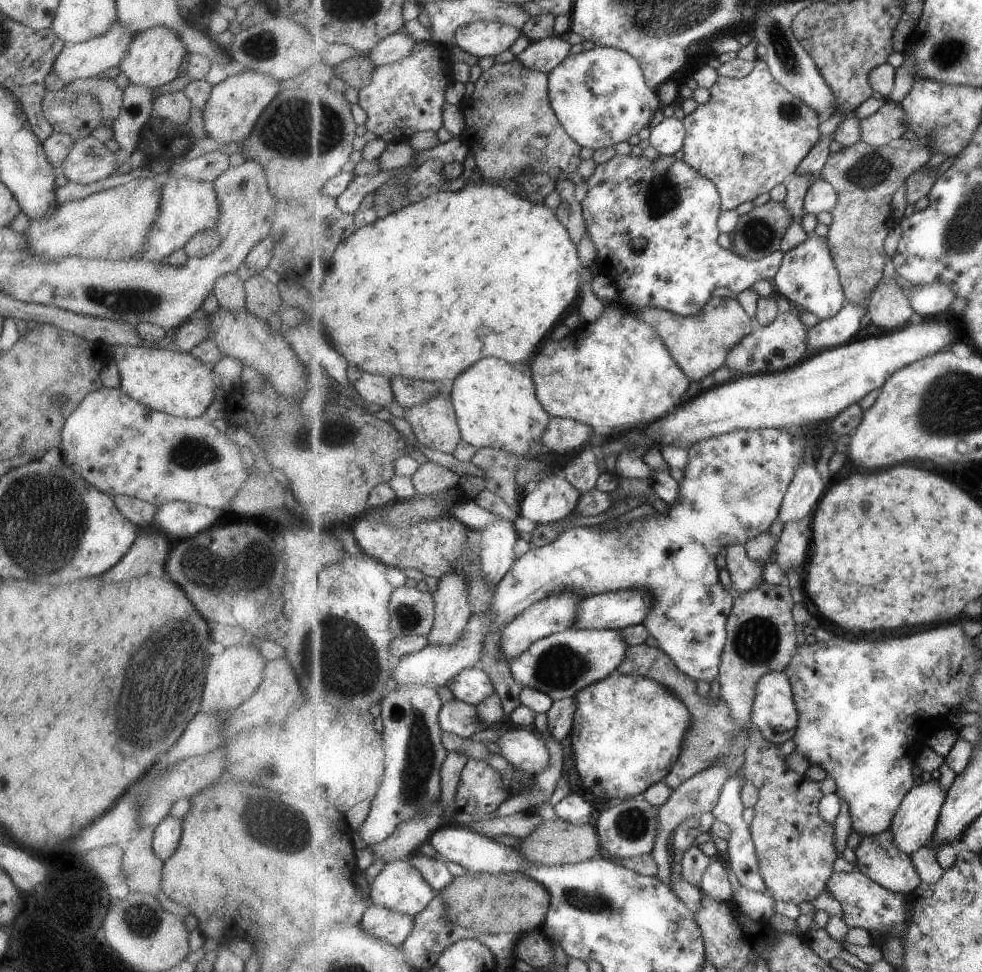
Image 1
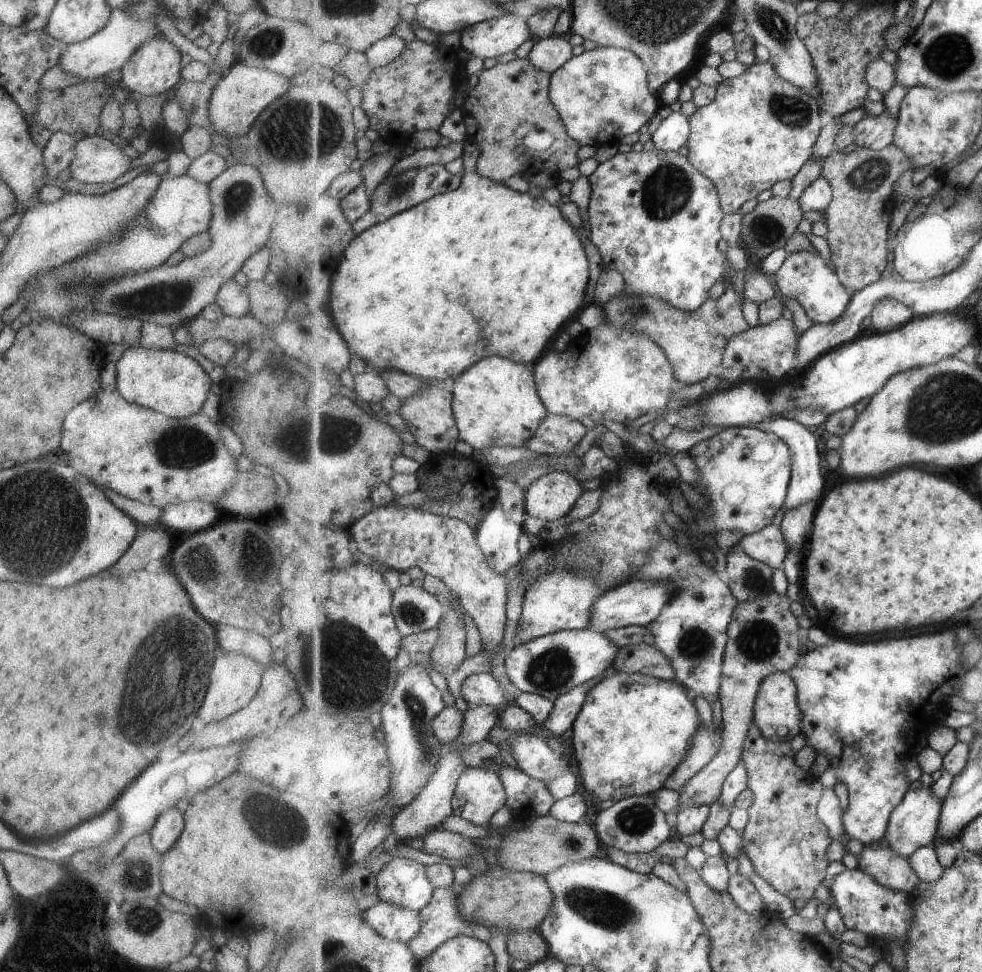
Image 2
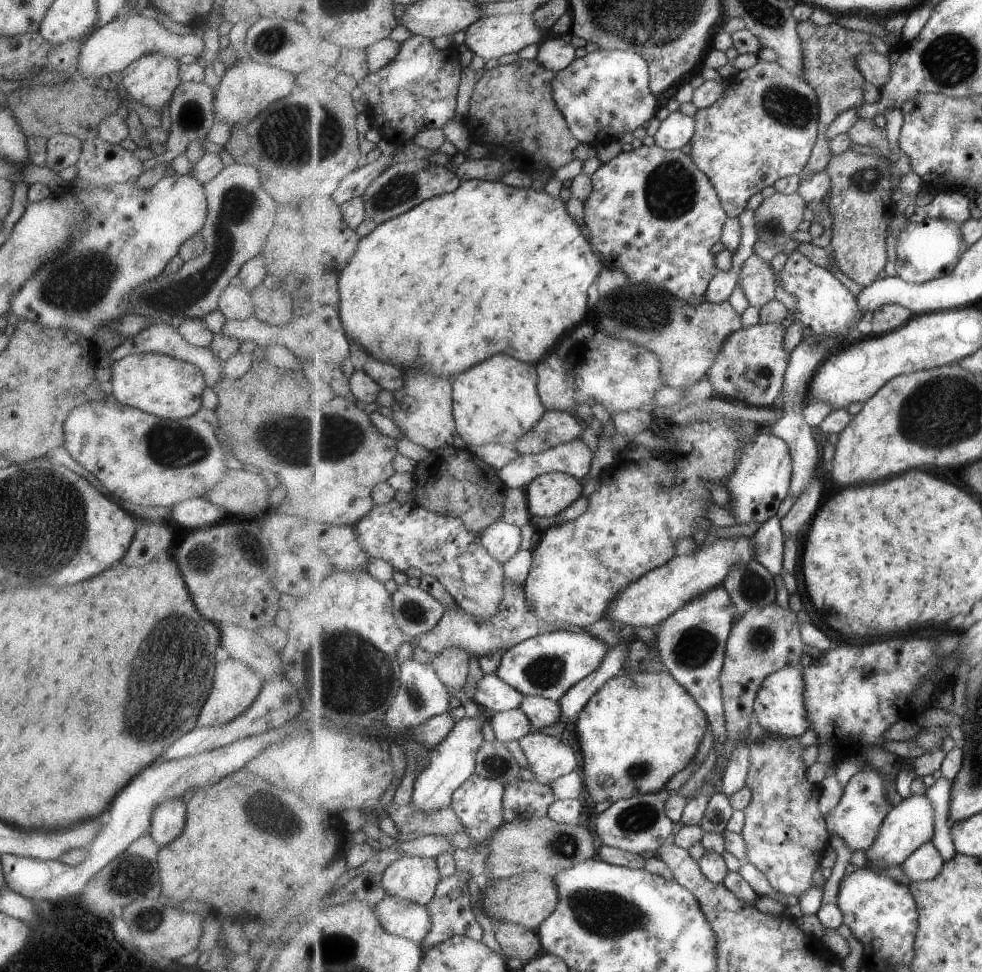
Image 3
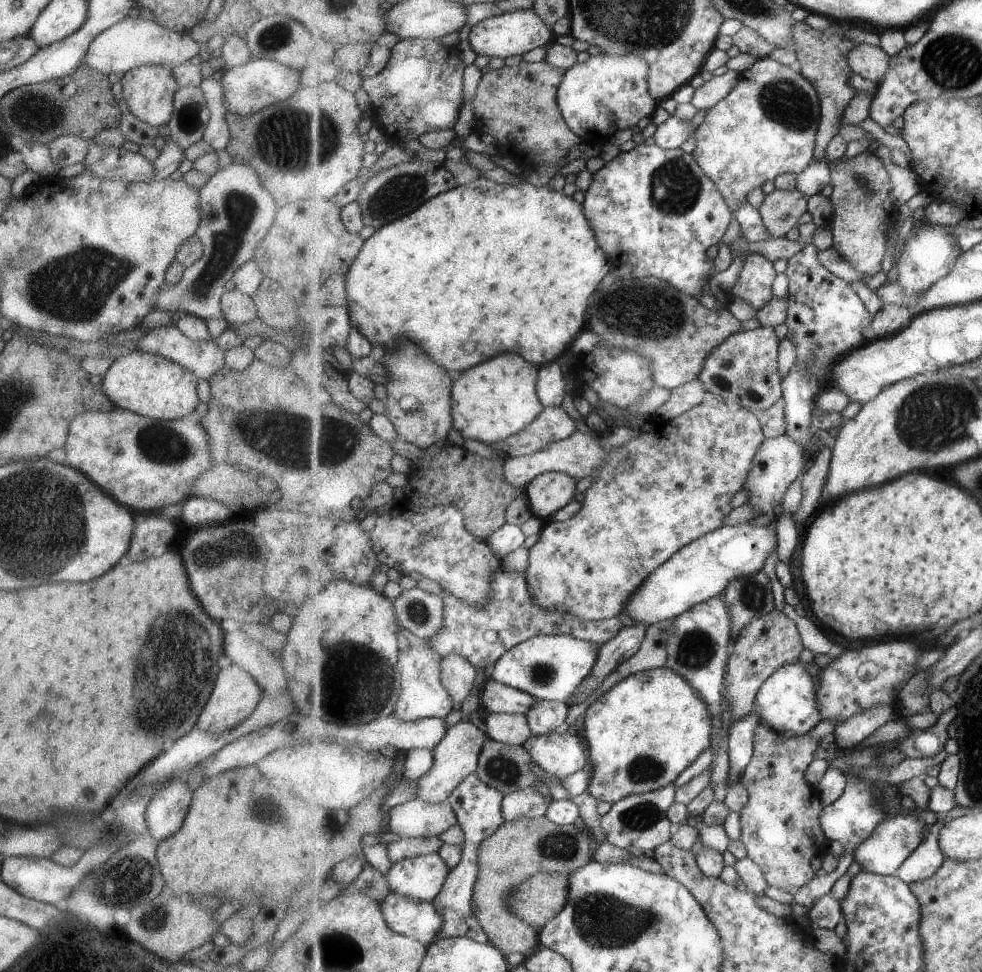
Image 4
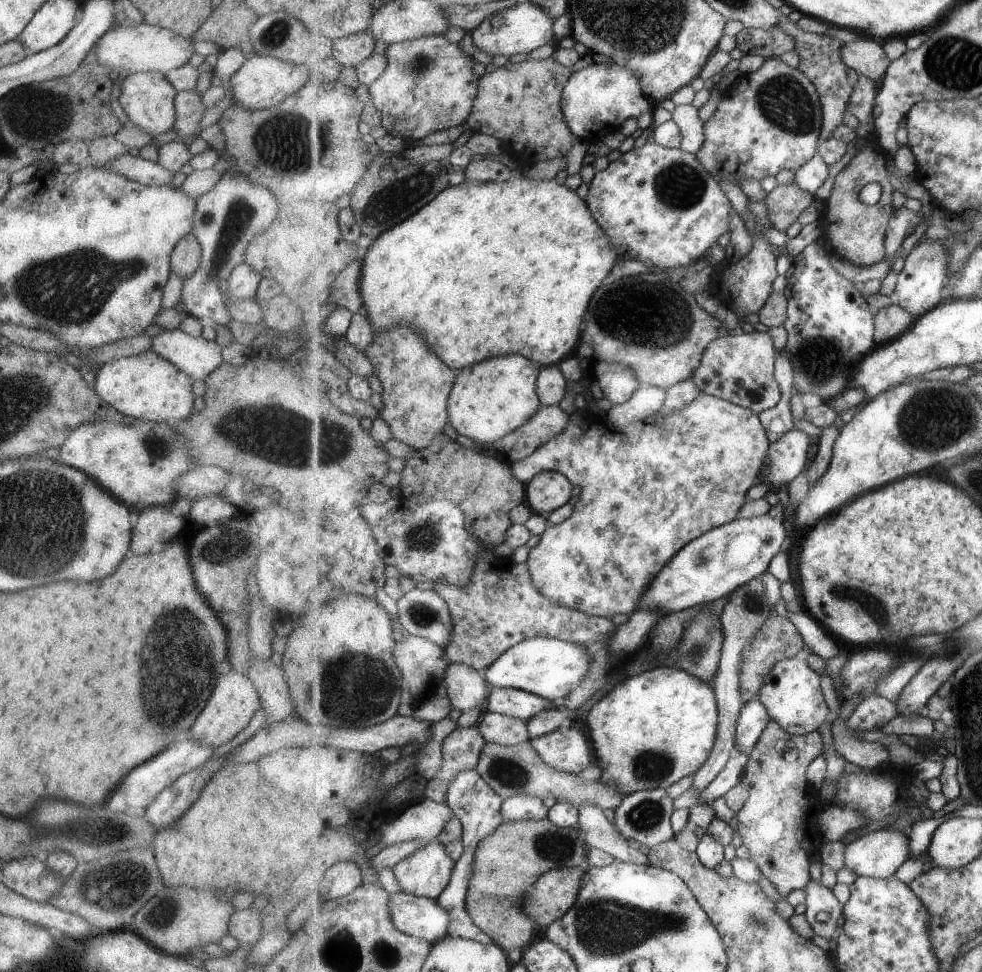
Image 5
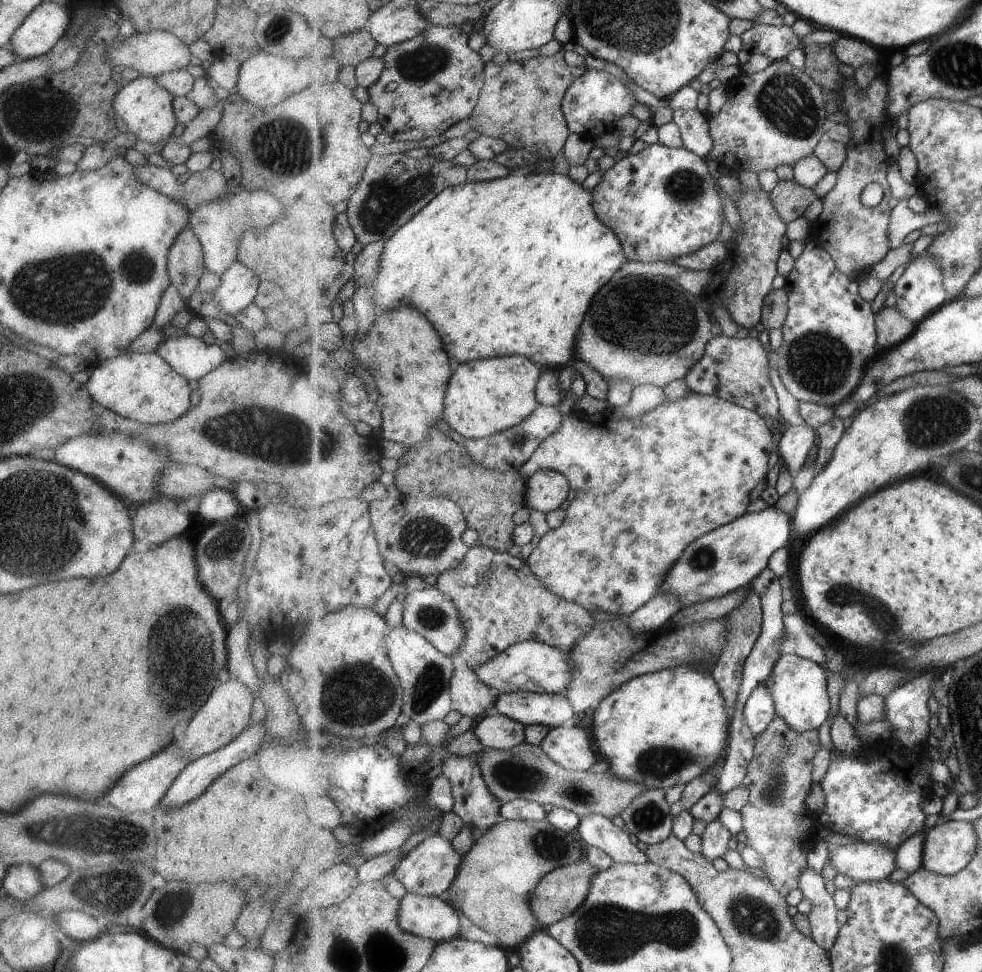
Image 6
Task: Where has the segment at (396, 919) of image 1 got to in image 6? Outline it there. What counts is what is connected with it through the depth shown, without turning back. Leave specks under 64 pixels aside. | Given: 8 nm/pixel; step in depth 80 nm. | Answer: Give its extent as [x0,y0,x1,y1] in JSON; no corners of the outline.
[400,891,459,944]

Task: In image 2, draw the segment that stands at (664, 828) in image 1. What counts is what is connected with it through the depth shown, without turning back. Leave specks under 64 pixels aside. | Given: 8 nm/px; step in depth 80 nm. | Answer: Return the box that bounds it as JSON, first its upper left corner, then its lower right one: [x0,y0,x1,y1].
[680,591,804,810]

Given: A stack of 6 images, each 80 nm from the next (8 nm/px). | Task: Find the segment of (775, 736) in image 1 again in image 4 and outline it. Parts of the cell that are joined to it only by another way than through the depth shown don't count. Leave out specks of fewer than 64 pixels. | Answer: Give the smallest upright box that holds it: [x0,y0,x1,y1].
[754,662,821,737]

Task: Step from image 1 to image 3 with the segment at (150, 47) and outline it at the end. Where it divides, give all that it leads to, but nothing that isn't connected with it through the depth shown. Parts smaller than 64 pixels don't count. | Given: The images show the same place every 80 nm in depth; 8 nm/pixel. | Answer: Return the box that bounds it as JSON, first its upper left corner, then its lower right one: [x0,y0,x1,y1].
[119,52,181,111]

